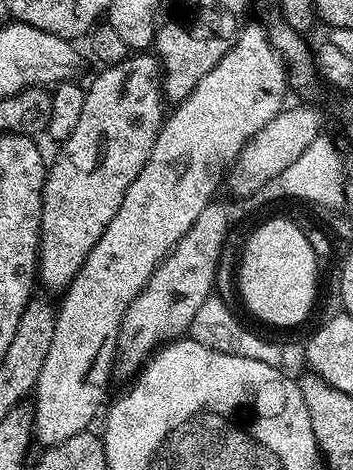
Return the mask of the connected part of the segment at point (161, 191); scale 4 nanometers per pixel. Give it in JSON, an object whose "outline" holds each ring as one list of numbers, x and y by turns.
{"outline":[[249,21,242,27,241,36,223,61,219,61,219,65,215,65,215,69,211,69,211,73,207,73,199,85,195,85,185,100,168,112,157,134,155,149,151,149,151,157,147,157,147,165,143,165,139,177,135,177,127,193,123,193,123,205,119,205,119,213,111,217,111,225,103,229,103,237,95,241,87,261,83,261,79,273,60,296,62,299,57,307,55,337,51,337,51,349,47,352,47,361,43,361,43,373,39,373,35,398,31,403,33,437,38,444,42,443,42,448,59,445,94,426,93,418,97,410,99,415,106,402,113,360,117,357,119,329,129,303,135,301,137,294,145,288,155,269,169,256,183,233,195,225,195,217,203,213,208,203,214,202,216,195,213,194,223,187,233,164,251,137,255,137,255,133,259,133,259,129,263,129,263,125,267,125,267,121,274,119,286,106,285,81,287,85,287,66,272,47,268,30]]}

